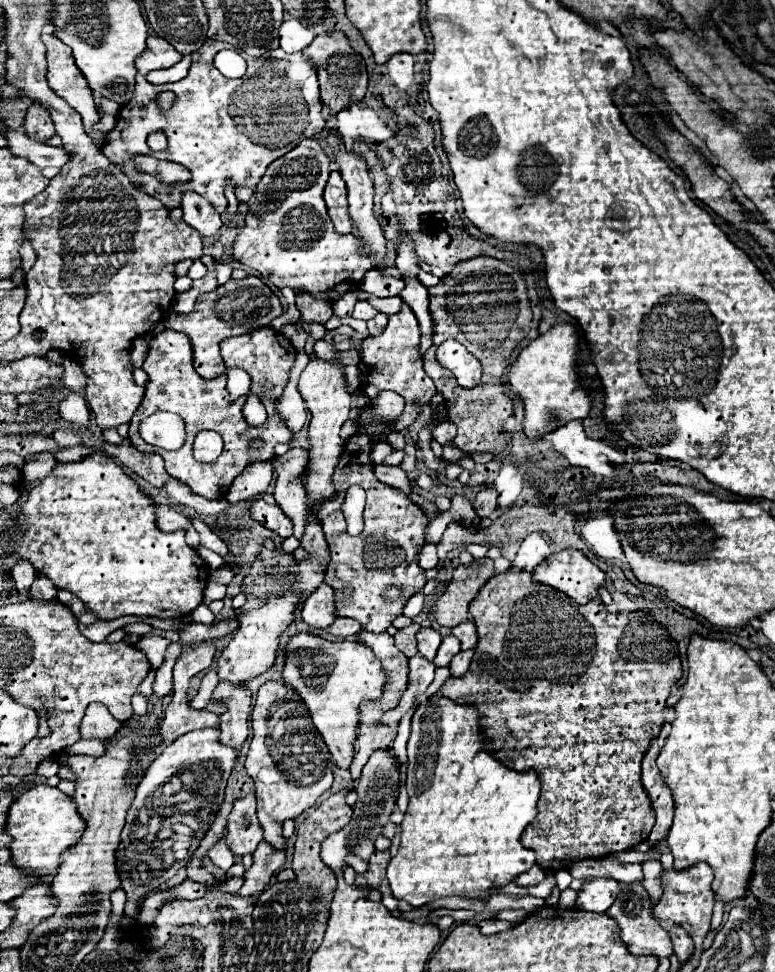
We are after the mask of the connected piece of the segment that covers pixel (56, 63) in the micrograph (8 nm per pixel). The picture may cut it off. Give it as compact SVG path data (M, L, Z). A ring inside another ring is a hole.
M42 34L41 40L46 46L46 54L48 54L46 79L48 80L48 84L50 84L50 88L52 88L58 96L62 96L62 98L82 116L82 124L84 124L88 136L92 136L92 138L94 138L96 142L100 142L100 144L106 144L108 132L94 130L94 124L100 122L100 112L98 112L98 106L96 106L96 102L94 102L92 90L90 90L90 86L86 84L86 78L82 76L82 72L80 72L78 66L74 64L74 58L72 58L70 48L68 48L64 42L60 42L56 36Z

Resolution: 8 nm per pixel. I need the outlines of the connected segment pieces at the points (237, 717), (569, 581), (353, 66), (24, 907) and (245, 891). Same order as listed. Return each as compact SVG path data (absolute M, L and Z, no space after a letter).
M228 682L218 684L212 694L212 700L224 702L228 706L226 714L220 714L220 742L240 750L248 738L248 718L250 718L250 688L248 686L232 686Z
M568 548L542 560L534 572L534 582L548 584L578 604L598 598L598 588L604 584L604 572L590 562L580 550Z
M330 32L330 34L320 34L314 38L314 42L302 50L308 60L316 64L318 72L318 82L320 82L320 100L324 106L330 108L330 114L338 114L340 110L348 108L354 102L360 102L366 94L368 86L368 74L366 74L366 64L354 48L348 44L348 38L340 32Z
M48 880L36 882L30 888L26 888L26 892L22 892L18 898L10 902L10 906L16 908L16 916L12 924L34 928L44 918L50 918L56 912L56 904L58 900L54 898L50 890L50 882Z
M260 842L254 852L254 864L244 872L244 884L236 892L236 896L252 896L262 892L268 886L274 872L278 872L284 866L284 860L286 860L286 850L274 852L270 844Z

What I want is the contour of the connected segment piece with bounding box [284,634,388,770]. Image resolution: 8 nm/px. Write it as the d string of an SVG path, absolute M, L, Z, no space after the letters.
M296 634L286 646L284 682L292 686L310 708L310 716L322 734L338 768L348 770L354 758L354 740L360 726L360 704L364 700L380 700L386 686L386 670L374 652L348 640L324 640L312 634Z

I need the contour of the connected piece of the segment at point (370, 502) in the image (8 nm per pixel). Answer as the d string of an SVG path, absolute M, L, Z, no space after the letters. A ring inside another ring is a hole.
M358 426L358 432L346 440L346 450L340 456L340 462L334 470L332 482L336 494L332 500L326 500L318 508L318 518L322 520L322 528L326 534L326 542L330 546L332 562L326 570L324 582L334 588L334 602L336 602L336 616L354 618L362 624L362 630L368 632L386 632L386 628L394 622L396 616L402 614L404 604L416 592L420 592L426 584L424 570L418 566L418 554L424 546L424 530L428 518L424 512L398 488L382 484L376 480L370 464L370 450L374 444L374 436L366 432L366 428ZM358 484L366 490L366 510L364 510L364 530L358 536L350 536L346 532L346 520L342 514L342 502L346 490ZM346 564L354 570L354 580L344 582L336 576L336 566ZM350 586L354 594L350 598L342 596L342 588ZM396 586L400 588L400 598L396 602L384 600L384 588Z

